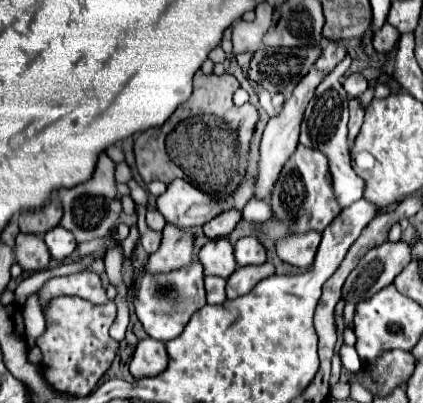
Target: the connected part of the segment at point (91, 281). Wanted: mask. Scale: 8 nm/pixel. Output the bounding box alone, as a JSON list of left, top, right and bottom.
[40,271,108,307]

